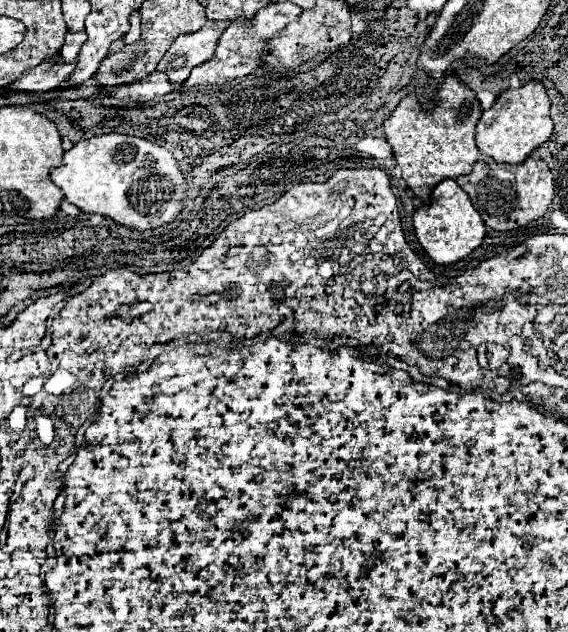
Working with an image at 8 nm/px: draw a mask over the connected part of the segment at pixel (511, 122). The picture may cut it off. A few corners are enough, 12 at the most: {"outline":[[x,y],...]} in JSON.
{"outline":[[546,88],[498,96],[476,126],[484,156],[522,164],[552,134]]}

